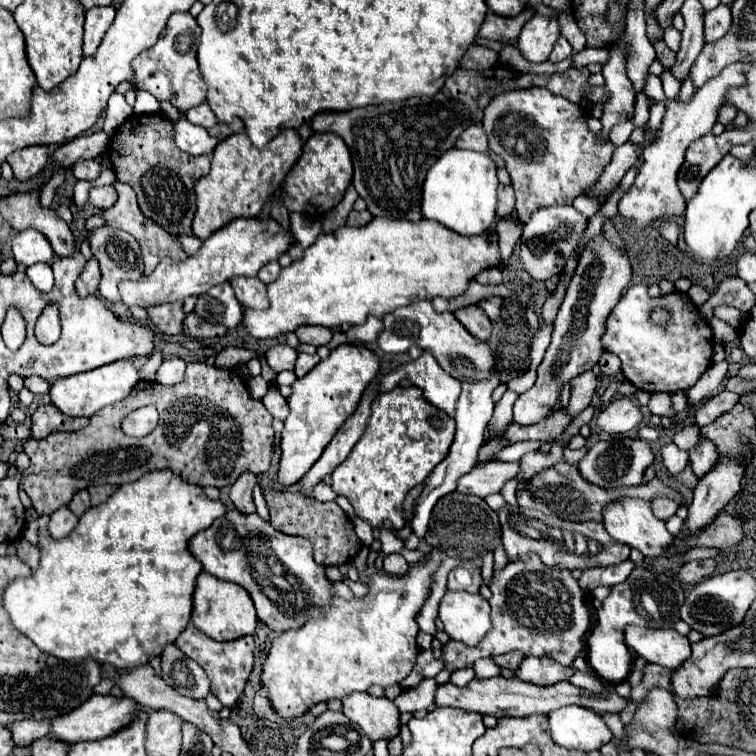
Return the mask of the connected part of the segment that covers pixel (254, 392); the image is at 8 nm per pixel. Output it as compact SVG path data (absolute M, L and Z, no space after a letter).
M257 376L257 378L251 378L249 380L249 386L251 386L251 396L253 398L263 398L269 390L269 382L263 380L263 376Z

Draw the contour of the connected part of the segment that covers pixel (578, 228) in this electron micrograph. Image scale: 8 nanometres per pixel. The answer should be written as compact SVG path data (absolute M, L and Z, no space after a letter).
M551 206L533 212L531 220L523 226L523 236L521 236L523 268L535 280L549 280L553 274L559 274L565 266L565 256L571 254L571 250L575 250L585 222L587 218L581 216L573 206Z

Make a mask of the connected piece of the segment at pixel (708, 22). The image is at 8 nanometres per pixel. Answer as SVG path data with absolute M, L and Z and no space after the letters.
M721 4L715 10L707 12L705 18L705 34L707 34L707 42L715 42L719 38L723 38L729 28L731 28L731 6L733 4Z

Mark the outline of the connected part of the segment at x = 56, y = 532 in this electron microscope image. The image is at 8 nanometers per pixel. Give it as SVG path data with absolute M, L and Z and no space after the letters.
M59 508L55 514L51 514L49 534L53 538L65 538L77 526L77 522L79 518L69 508Z

